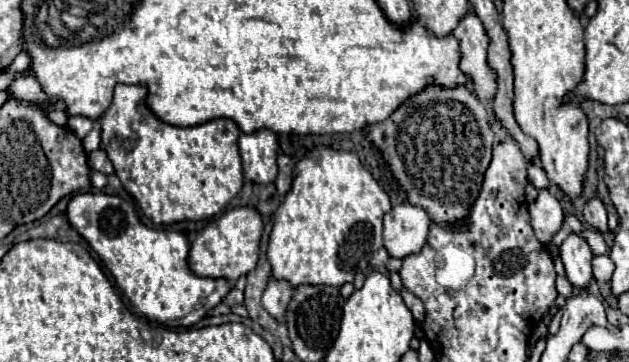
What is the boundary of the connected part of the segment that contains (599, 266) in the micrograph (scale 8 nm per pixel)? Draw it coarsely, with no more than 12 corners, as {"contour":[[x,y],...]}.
{"contour":[[609,255],[593,257],[593,277],[611,281],[613,261]]}

